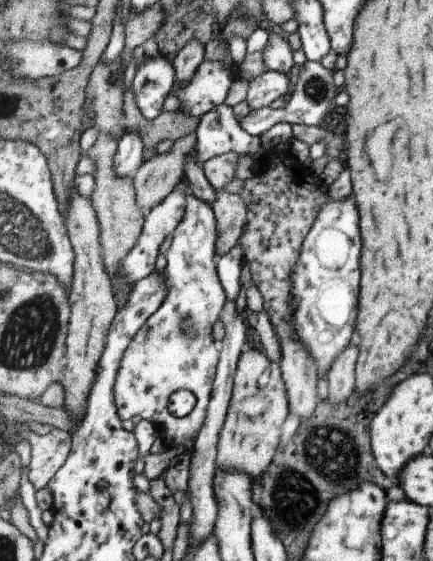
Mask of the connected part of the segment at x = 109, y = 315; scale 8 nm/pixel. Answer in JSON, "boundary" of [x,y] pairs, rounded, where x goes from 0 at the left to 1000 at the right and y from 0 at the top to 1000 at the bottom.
{"boundary":[[[171,333],[166,339],[166,360],[157,380],[155,394],[157,417],[166,426],[166,439],[176,447],[173,497],[162,515],[162,538],[166,544],[166,563],[157,586],[157,651],[148,658],[148,676],[139,679],[148,695],[145,727],[155,733],[164,749],[178,750],[178,761],[199,743],[199,722],[226,670],[226,651],[245,620],[249,597],[273,556],[273,537],[266,529],[263,512],[254,490],[247,487],[238,456],[236,433],[231,428],[233,406],[226,396],[226,383],[212,364],[210,353],[192,351]]]}

